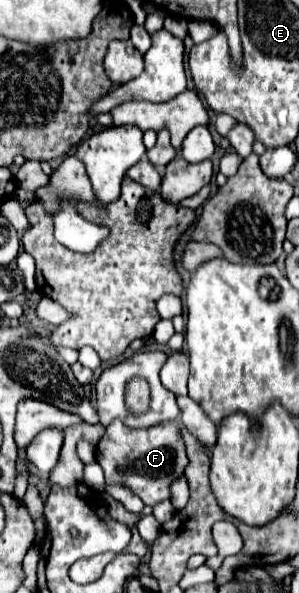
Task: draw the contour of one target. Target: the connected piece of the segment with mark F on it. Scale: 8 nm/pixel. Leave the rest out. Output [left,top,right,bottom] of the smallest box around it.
[97,419,189,505]

